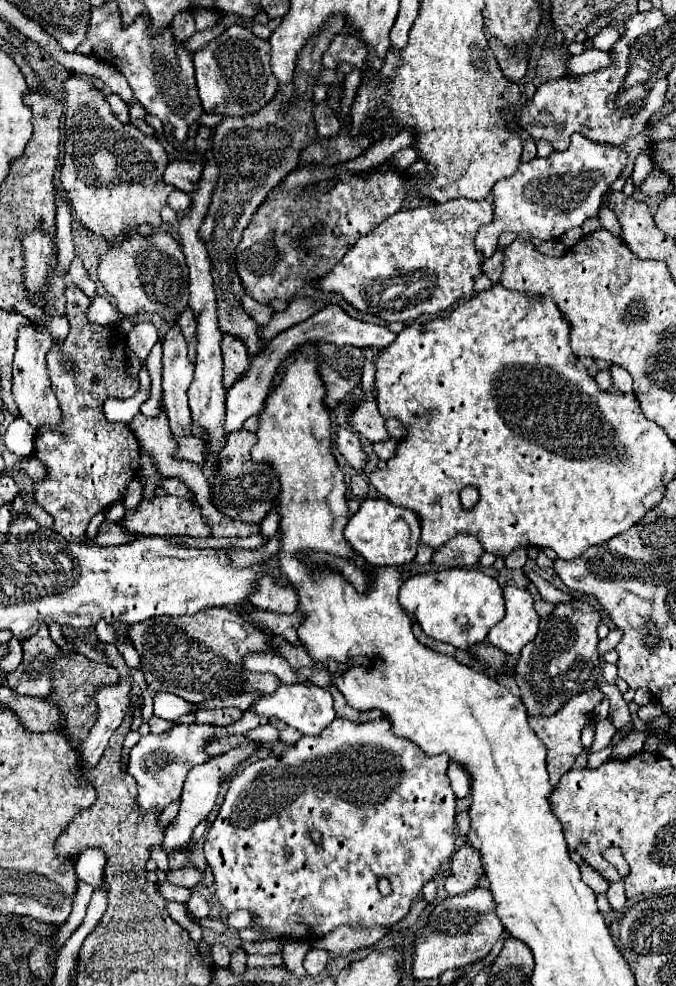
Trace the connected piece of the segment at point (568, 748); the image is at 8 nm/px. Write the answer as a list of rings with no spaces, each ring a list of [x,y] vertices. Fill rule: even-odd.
[[[594,688],[569,699],[569,703],[565,703],[565,707],[561,707],[561,711],[557,711],[551,717],[529,717],[529,727],[543,741],[543,745],[547,749],[547,773],[549,773],[549,781],[553,787],[571,769],[577,755],[582,753],[581,729],[593,721],[593,707],[597,703],[600,703],[600,694]]]

